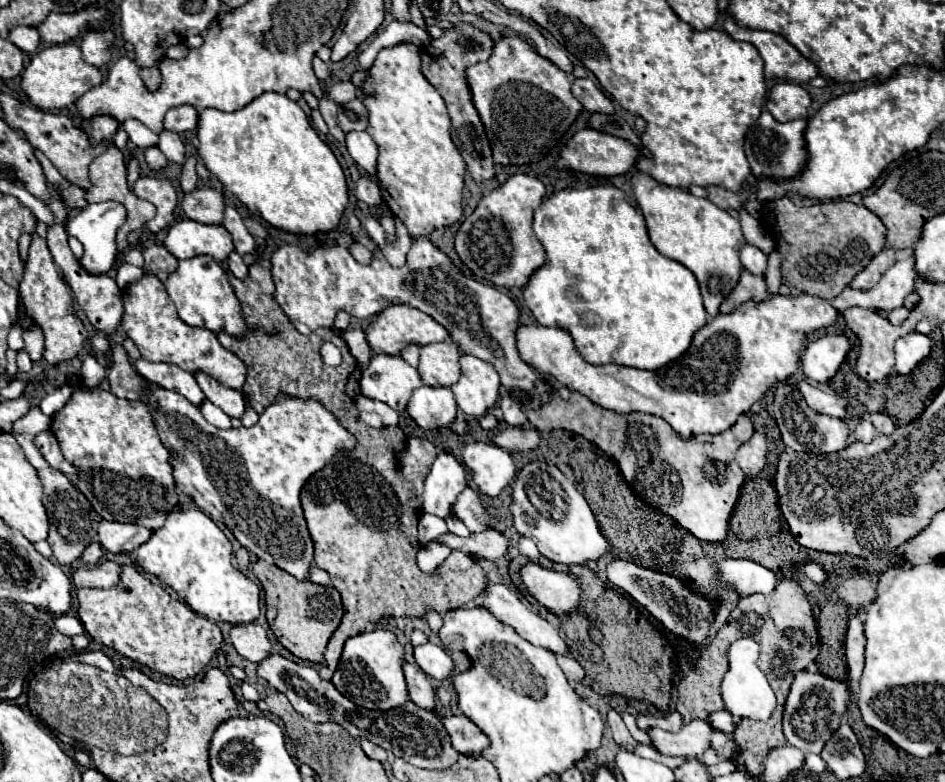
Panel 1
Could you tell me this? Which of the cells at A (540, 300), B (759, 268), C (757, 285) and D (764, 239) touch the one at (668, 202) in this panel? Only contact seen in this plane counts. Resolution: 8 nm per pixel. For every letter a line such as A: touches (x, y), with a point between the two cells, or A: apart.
A: touches (669, 257)
B: touches (739, 257)
C: touches (730, 292)
D: touches (741, 229)

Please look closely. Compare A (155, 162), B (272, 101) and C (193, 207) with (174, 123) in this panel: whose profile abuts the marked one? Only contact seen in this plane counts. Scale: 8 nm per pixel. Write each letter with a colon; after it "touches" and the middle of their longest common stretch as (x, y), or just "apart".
A: apart
B: touches (197, 120)
C: apart

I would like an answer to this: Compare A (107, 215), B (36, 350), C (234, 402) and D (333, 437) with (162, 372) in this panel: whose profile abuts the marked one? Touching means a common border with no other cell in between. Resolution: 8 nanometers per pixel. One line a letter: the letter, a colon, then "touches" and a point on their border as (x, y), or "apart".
A: apart
B: apart
C: touches (199, 385)
D: touches (180, 393)

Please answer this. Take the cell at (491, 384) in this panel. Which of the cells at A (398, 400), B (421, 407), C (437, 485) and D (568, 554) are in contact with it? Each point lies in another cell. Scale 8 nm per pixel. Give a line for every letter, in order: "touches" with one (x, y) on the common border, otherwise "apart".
A: apart
B: touches (454, 396)
C: apart
D: apart

